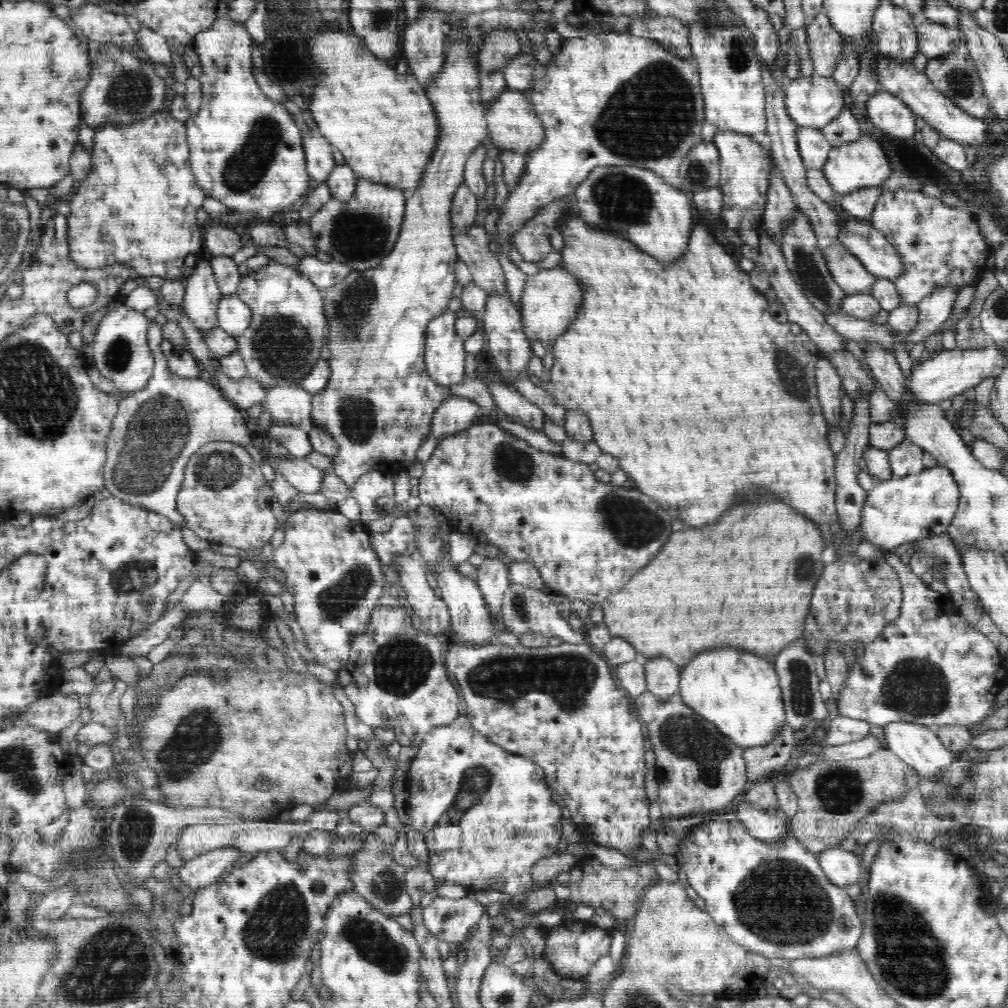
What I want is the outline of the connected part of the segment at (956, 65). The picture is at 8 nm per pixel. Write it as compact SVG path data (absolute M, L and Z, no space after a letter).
M962 39L954 52L929 59L925 75L938 92L952 100L964 113L980 119L988 119L992 116L989 101L984 95L983 84L976 71L976 65L966 47L966 40Z

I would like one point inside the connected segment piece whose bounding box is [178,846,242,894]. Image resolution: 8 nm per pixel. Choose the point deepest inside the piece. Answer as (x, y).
(196, 873)

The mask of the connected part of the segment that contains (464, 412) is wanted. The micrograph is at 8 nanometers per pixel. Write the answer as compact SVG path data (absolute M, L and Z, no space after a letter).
M450 395L440 403L431 420L431 433L437 439L462 432L478 422L482 409L476 402Z

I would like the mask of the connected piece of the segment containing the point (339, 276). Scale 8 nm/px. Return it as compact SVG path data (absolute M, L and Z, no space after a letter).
M312 254L300 258L297 270L322 291L342 282L353 271L350 267L344 266L340 260L323 262Z

